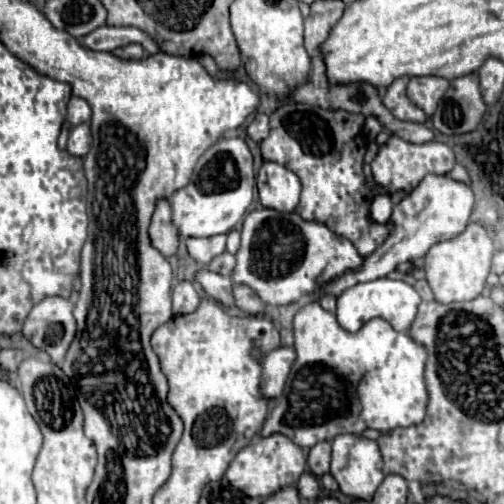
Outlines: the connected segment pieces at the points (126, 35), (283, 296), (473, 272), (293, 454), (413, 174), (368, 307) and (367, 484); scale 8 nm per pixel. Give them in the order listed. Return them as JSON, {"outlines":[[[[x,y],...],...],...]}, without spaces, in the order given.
{"outlines":[[[[100,26],[98,30],[82,38],[82,46],[86,46],[88,50],[100,50],[100,52],[112,52],[114,48],[128,46],[128,44],[140,44],[150,54],[160,52],[158,44],[146,32],[132,26],[120,26],[120,28]]],[[[270,208],[254,210],[246,216],[242,226],[242,244],[236,252],[236,268],[234,268],[234,282],[250,286],[266,304],[290,304],[300,300],[302,296],[312,294],[322,284],[330,282],[332,278],[344,274],[346,270],[358,268],[362,264],[362,258],[350,246],[348,240],[342,236],[334,236],[334,232],[322,224],[322,222],[306,222],[296,212],[284,214]]],[[[474,222],[468,224],[466,230],[456,238],[434,244],[424,256],[424,272],[436,302],[450,304],[450,302],[464,302],[464,300],[478,298],[484,290],[486,276],[490,272],[492,254],[494,254],[494,244],[486,228]]],[[[272,434],[268,438],[258,438],[254,444],[242,448],[226,470],[228,482],[252,498],[268,498],[278,490],[296,484],[300,474],[306,470],[306,458],[302,448],[298,448],[290,438],[282,434]]],[[[386,142],[380,146],[374,162],[372,162],[372,176],[378,180],[380,186],[388,190],[412,190],[418,182],[430,174],[448,174],[454,166],[454,152],[442,142],[426,142],[426,144],[412,144],[412,142]]],[[[376,278],[372,282],[362,282],[356,284],[348,290],[344,290],[338,296],[338,304],[336,304],[336,320],[338,324],[348,330],[348,332],[358,332],[360,326],[372,318],[384,318],[386,322],[390,322],[398,332],[408,332],[414,318],[416,318],[416,310],[420,304],[420,296],[418,292],[406,284],[404,280],[390,280],[390,278]]],[[[338,434],[332,440],[332,476],[340,484],[340,490],[352,498],[370,500],[374,496],[374,490],[382,484],[384,472],[382,472],[382,456],[376,440],[368,440],[364,436],[354,434]]]]}

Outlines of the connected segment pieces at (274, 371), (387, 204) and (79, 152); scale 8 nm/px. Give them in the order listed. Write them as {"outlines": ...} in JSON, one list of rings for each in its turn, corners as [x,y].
{"outlines":[[[[280,346],[266,354],[262,362],[262,382],[260,382],[262,394],[266,398],[278,398],[282,394],[292,364],[294,364],[292,346]]],[[[376,196],[372,204],[372,218],[376,222],[388,222],[392,214],[392,202],[388,196]]],[[[88,124],[74,126],[72,132],[70,132],[70,138],[68,138],[68,152],[70,152],[72,156],[76,156],[76,158],[82,158],[82,156],[88,154],[90,144],[92,144],[90,126],[88,126]]]]}

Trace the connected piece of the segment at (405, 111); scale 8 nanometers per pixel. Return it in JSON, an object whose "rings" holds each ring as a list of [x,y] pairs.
{"rings":[[[402,78],[394,80],[382,98],[382,104],[394,114],[398,120],[412,120],[412,122],[424,122],[426,114],[414,106],[406,96],[406,82]]]}

